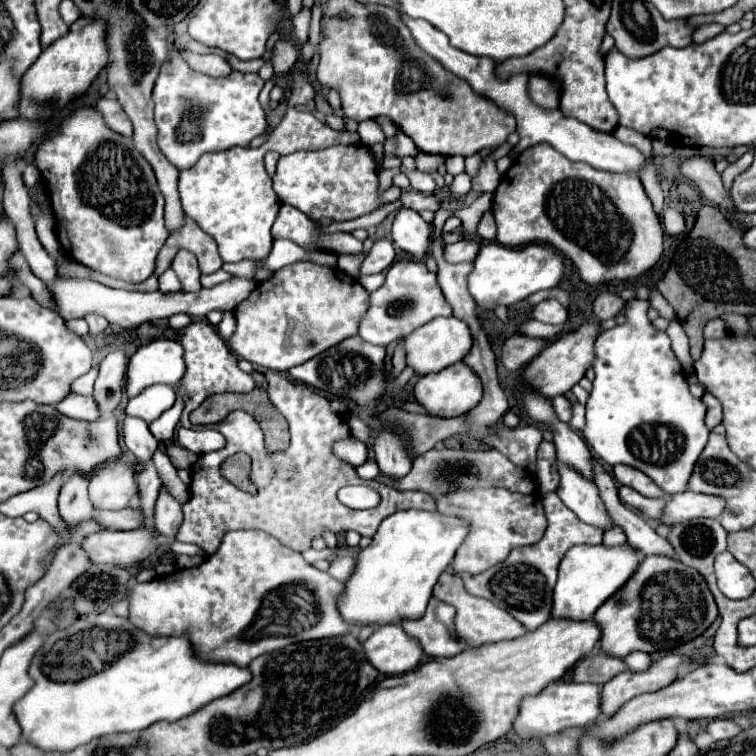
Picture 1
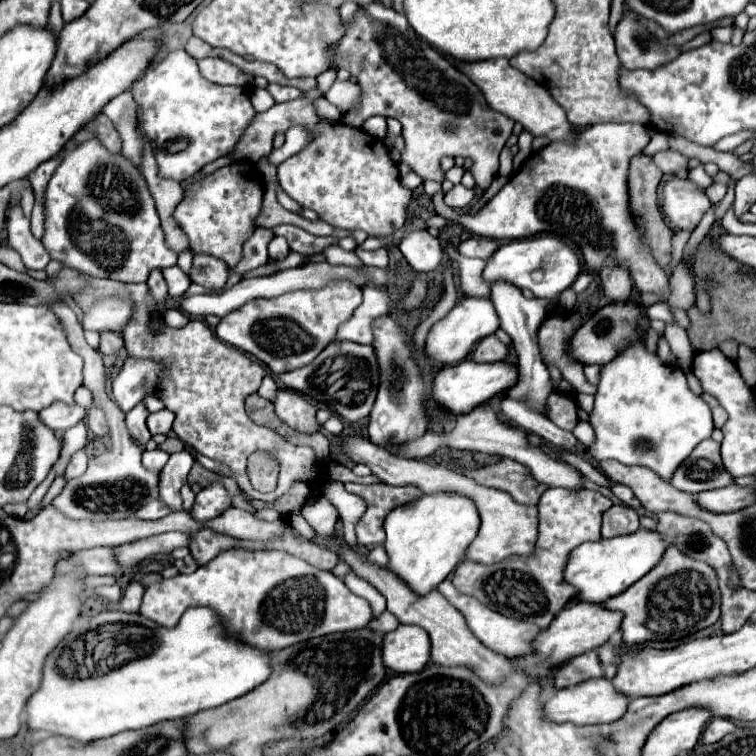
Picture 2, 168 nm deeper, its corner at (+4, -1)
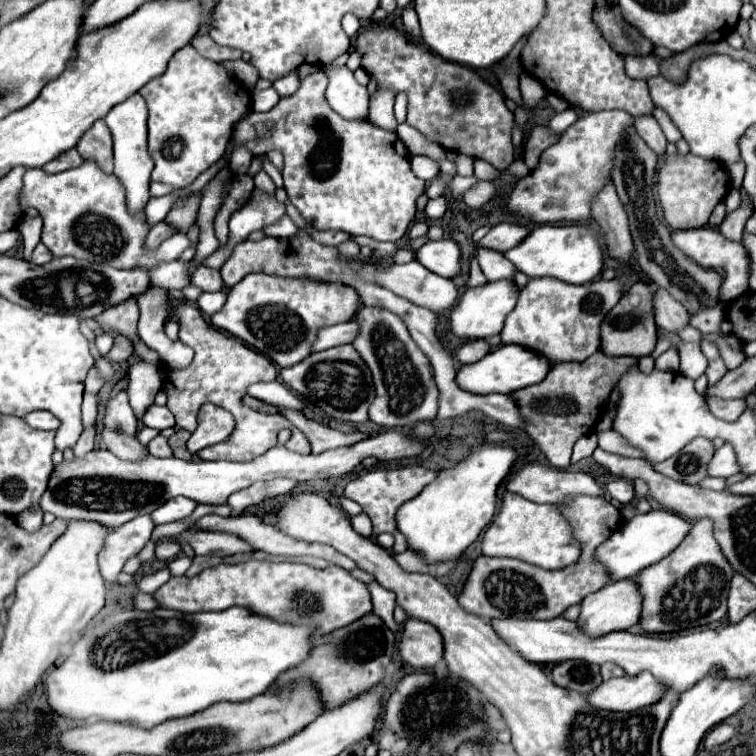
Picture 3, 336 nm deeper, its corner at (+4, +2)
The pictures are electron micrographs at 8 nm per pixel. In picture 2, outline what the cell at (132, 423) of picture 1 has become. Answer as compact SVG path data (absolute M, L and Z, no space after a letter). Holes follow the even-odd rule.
M137 404L137 406L135 406L133 410L129 410L127 416L125 416L125 424L127 424L127 430L129 430L131 438L133 438L137 444L141 444L141 446L145 446L145 444L151 440L151 434L149 434L147 424L145 424L147 416L149 416L149 412L145 410L143 404Z

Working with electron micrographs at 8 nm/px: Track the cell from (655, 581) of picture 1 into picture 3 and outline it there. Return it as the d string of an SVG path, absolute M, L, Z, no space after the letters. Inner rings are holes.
M699 519L693 523L693 531L683 539L677 551L635 577L639 591L643 593L641 627L647 633L679 633L689 627L719 621L727 613L731 577L733 569L713 537L713 521Z

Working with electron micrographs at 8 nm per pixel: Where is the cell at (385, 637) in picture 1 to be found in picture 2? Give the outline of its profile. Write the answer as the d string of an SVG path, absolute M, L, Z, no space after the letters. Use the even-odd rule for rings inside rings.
M397 626L383 636L381 658L387 670L395 674L423 670L429 662L429 634L419 626Z

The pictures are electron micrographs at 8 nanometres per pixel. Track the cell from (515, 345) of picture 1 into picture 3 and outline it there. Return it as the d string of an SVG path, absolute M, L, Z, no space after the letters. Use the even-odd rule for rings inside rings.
M475 339L475 341L467 341L457 349L457 359L463 365L469 363L477 363L479 359L483 359L489 353L489 345L483 339Z

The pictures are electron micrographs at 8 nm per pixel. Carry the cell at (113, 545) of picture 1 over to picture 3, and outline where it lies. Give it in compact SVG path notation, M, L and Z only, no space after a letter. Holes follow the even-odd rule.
M205 531L205 533L183 533L179 541L189 541L197 555L219 555L229 557L235 553L253 553L255 549L249 547L245 539L239 535L231 535L225 531Z

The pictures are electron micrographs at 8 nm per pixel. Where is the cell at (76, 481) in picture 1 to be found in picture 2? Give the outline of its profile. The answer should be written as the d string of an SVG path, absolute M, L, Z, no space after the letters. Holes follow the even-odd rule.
M85 450L75 452L73 458L71 458L71 462L69 462L69 466L67 466L67 470L65 470L65 480L69 482L73 478L79 478L87 470L87 462L89 462L89 458L87 458Z

